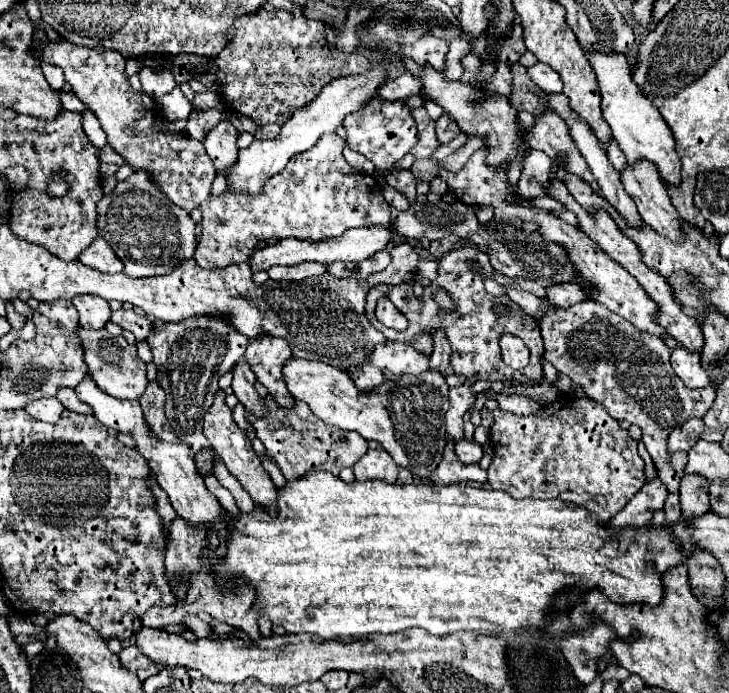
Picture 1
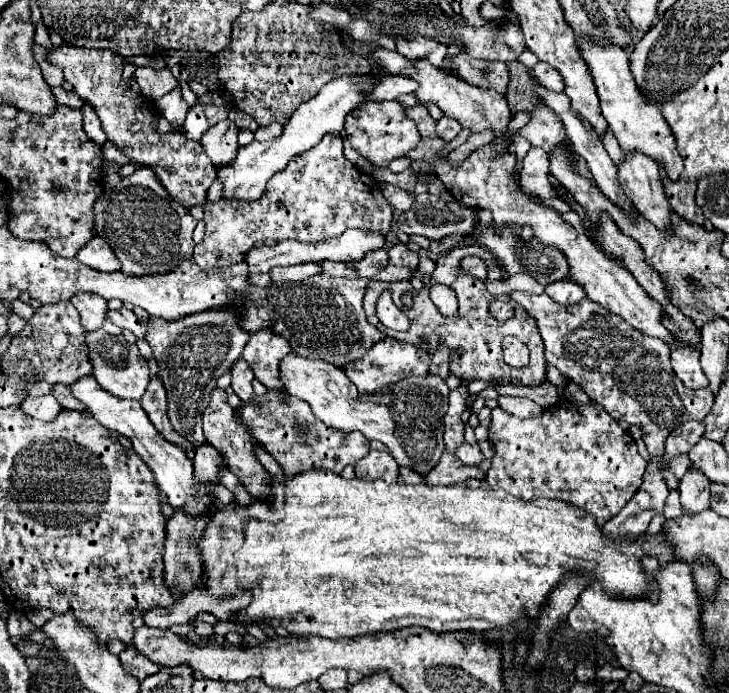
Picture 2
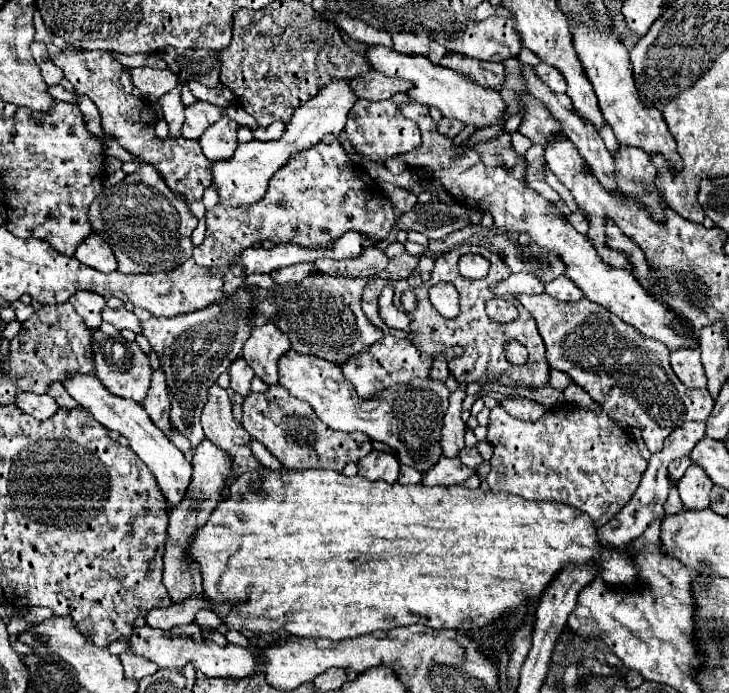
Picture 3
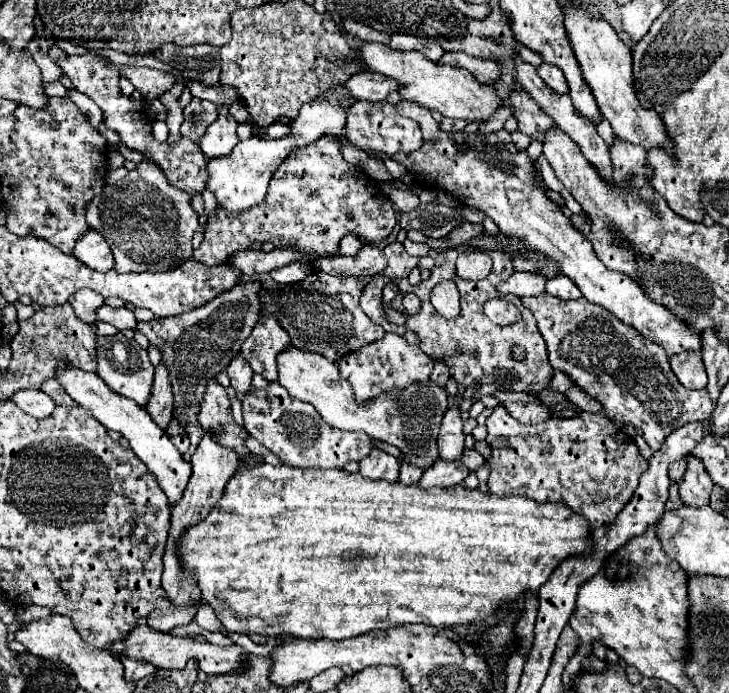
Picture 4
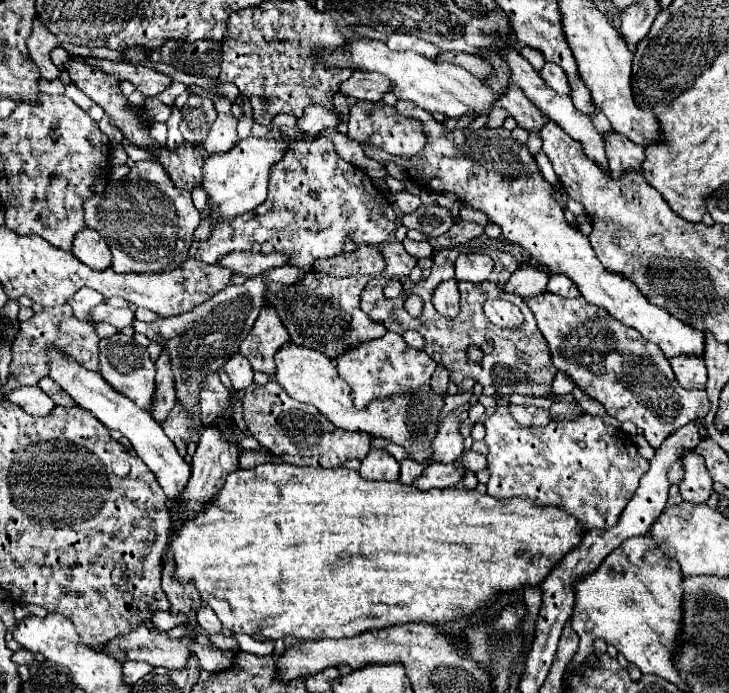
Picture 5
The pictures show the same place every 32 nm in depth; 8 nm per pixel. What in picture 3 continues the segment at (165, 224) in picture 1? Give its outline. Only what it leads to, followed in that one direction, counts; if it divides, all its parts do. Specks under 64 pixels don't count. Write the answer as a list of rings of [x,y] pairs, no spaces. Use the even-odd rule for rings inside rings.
[[[142,162],[136,172],[112,186],[112,192],[96,196],[88,220],[94,232],[106,238],[118,260],[118,270],[124,274],[178,268],[192,256],[192,232],[198,226],[198,218],[192,214],[186,198],[170,190],[162,174],[148,162]]]

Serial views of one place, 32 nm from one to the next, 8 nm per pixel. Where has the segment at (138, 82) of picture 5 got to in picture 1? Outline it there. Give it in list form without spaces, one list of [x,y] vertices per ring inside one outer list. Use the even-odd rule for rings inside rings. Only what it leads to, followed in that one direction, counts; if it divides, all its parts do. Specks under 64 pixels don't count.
[[[142,68],[138,72],[142,90],[152,96],[152,100],[158,100],[162,94],[174,90],[178,84],[168,68]]]

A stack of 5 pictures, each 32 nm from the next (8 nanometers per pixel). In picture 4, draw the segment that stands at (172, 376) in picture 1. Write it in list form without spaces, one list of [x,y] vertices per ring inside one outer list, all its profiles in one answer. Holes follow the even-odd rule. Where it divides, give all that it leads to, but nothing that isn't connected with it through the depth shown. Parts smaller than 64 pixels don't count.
[[[250,280],[246,284],[238,284],[202,308],[194,308],[192,312],[170,316],[170,318],[154,318],[152,322],[144,322],[138,330],[160,348],[164,362],[170,370],[170,382],[174,388],[174,408],[180,420],[188,420],[188,438],[196,446],[202,436],[202,428],[198,424],[200,400],[204,394],[206,376],[216,376],[228,366],[228,360],[240,352],[240,344],[248,338],[254,324],[260,316],[260,292],[262,282]]]

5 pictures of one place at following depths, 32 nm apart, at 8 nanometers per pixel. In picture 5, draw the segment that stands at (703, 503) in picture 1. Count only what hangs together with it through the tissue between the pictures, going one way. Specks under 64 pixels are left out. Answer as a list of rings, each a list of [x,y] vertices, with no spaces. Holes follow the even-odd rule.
[[[684,450],[680,456],[684,466],[684,478],[680,480],[680,494],[684,500],[702,504],[712,494],[712,478],[708,476],[704,458],[696,450]]]

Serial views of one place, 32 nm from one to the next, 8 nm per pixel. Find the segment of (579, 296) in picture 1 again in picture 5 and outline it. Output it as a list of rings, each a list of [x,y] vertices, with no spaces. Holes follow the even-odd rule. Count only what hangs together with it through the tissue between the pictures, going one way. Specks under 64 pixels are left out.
[[[552,274],[548,282],[548,292],[554,292],[562,298],[576,298],[580,296],[576,284],[566,276],[566,274]]]

